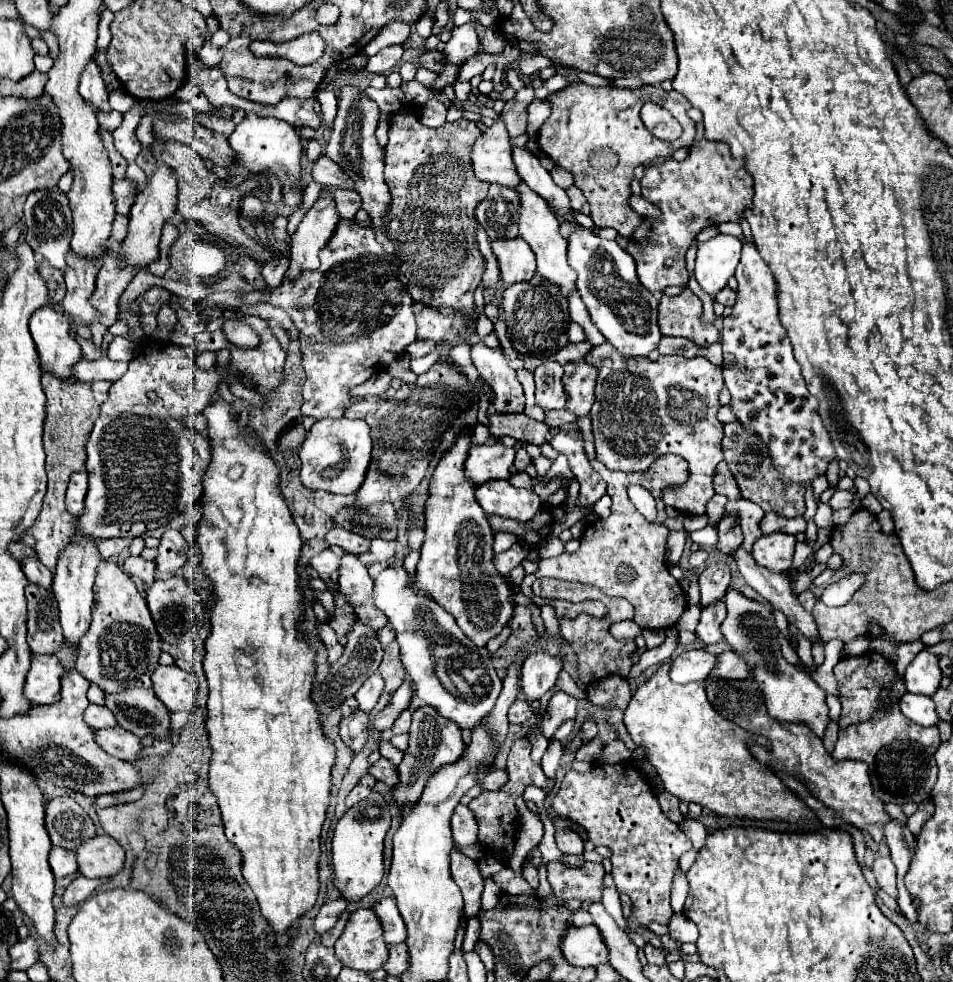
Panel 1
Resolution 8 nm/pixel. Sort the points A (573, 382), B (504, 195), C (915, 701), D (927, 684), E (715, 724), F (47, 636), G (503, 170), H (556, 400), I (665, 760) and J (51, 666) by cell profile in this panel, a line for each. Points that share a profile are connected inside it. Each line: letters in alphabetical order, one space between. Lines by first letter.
A
B
C
D
E I
F
G
H
J

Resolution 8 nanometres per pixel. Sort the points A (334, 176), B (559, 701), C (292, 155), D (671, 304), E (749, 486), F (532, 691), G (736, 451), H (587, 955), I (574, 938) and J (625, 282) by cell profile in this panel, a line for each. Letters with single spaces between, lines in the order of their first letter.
A
B
C
D
E G
F
H I
J

